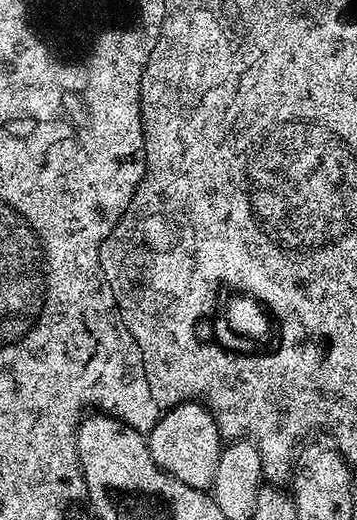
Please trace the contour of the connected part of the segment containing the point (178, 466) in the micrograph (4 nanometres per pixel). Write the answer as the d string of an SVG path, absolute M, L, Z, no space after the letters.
M183 402L165 409L146 437L150 456L154 456L158 468L190 488L211 491L214 472L218 472L222 439L214 416L205 406L198 402Z

